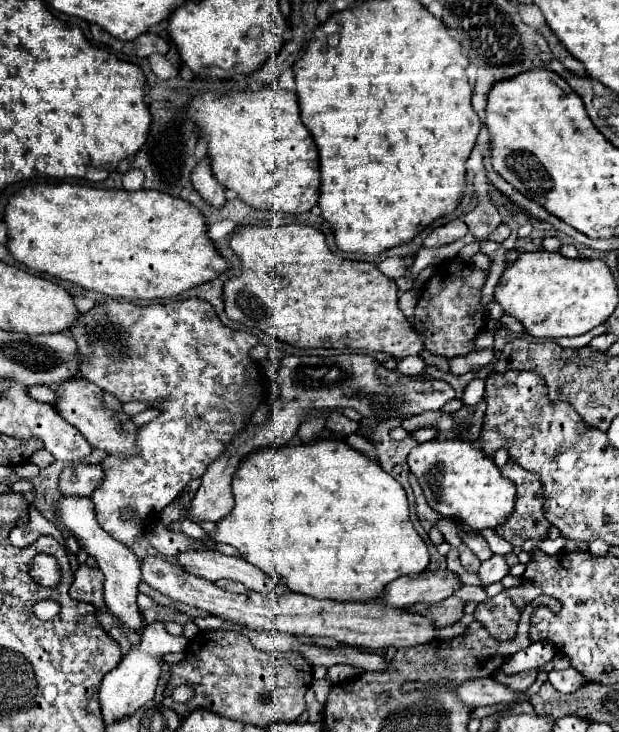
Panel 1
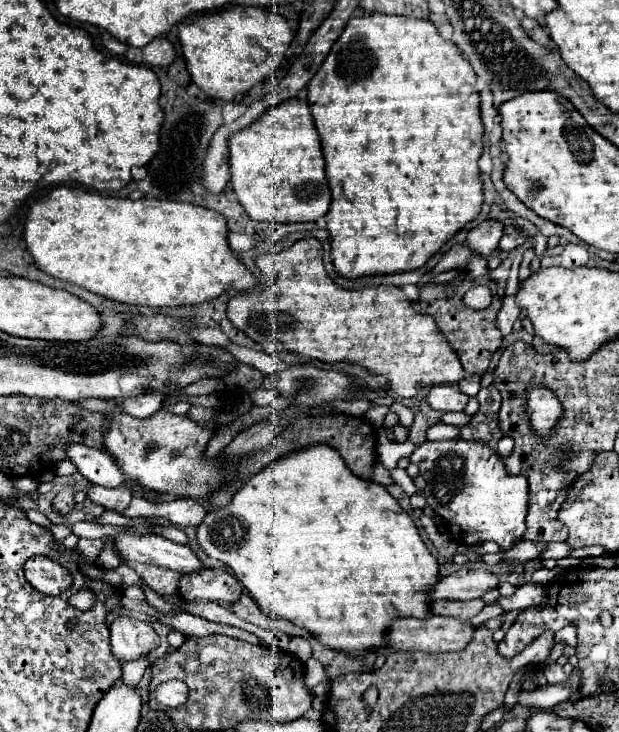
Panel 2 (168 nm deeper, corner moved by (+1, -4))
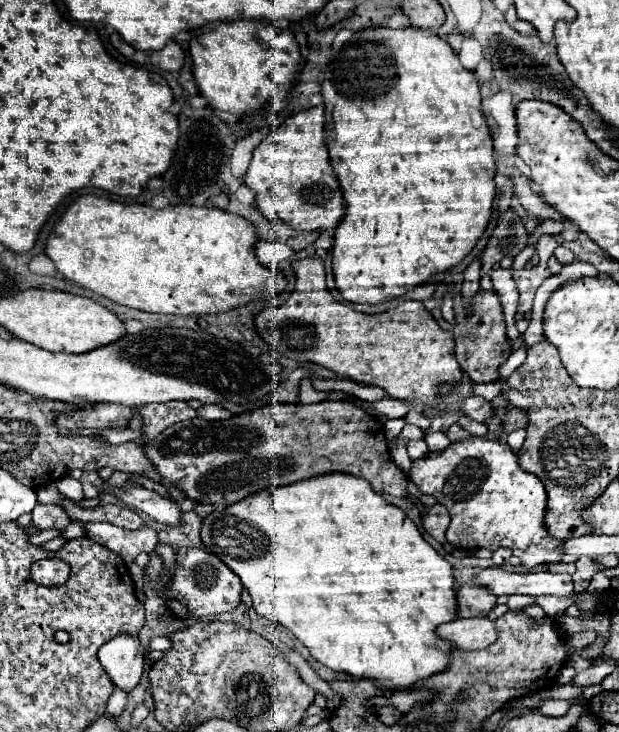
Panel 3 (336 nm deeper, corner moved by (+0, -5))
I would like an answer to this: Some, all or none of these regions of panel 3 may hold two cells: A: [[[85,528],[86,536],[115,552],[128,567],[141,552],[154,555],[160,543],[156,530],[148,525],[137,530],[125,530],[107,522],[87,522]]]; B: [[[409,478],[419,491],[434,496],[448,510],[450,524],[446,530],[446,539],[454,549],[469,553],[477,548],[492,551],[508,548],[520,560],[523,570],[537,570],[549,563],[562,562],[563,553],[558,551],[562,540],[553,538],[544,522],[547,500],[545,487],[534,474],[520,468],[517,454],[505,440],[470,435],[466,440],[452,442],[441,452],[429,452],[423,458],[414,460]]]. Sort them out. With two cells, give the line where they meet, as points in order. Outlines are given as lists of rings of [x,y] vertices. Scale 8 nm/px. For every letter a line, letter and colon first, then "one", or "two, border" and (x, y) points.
A: one
B: one

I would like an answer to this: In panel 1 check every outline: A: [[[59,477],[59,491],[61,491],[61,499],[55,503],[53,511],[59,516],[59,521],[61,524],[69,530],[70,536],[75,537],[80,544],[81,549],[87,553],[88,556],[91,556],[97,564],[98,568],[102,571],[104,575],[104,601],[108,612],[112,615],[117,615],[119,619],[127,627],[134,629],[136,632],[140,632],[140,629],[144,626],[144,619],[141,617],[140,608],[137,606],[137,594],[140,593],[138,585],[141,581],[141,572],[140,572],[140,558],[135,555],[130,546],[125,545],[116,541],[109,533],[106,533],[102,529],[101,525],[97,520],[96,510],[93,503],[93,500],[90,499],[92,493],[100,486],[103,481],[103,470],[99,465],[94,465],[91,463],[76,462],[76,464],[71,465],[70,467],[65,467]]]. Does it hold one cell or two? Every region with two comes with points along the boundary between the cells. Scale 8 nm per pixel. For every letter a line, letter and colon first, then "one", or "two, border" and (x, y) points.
A: two, border (61, 494), (75, 494), (89, 497)

